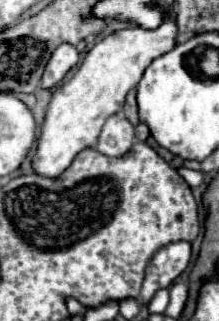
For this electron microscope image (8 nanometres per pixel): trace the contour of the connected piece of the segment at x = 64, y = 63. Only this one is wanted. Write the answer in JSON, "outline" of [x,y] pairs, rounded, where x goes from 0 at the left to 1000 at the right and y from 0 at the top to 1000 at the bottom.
{"outline":[[[279,134],[279,140],[242,159],[242,171],[233,171],[233,184],[224,184],[215,209],[205,209],[187,265],[196,265],[205,277],[260,265],[260,259],[297,240],[297,227],[306,227],[324,209],[352,202],[352,190],[361,190],[361,184],[352,184],[352,153],[342,153],[342,140],[324,140],[324,134]]]}

